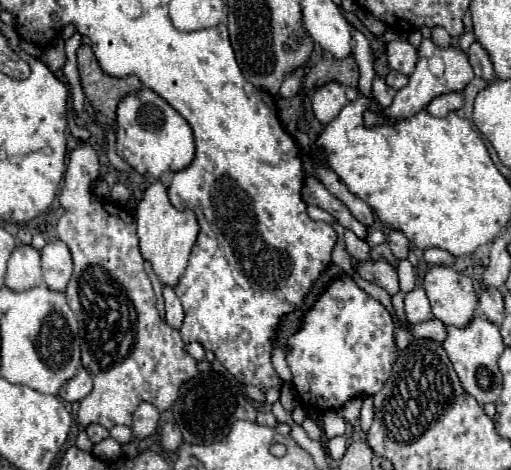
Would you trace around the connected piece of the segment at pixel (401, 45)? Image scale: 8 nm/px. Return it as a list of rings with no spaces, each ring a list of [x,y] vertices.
[[[394,40],[386,44],[386,56],[388,56],[388,66],[392,70],[398,70],[402,74],[412,74],[414,66],[418,62],[418,52],[416,48],[406,42],[406,40]]]

